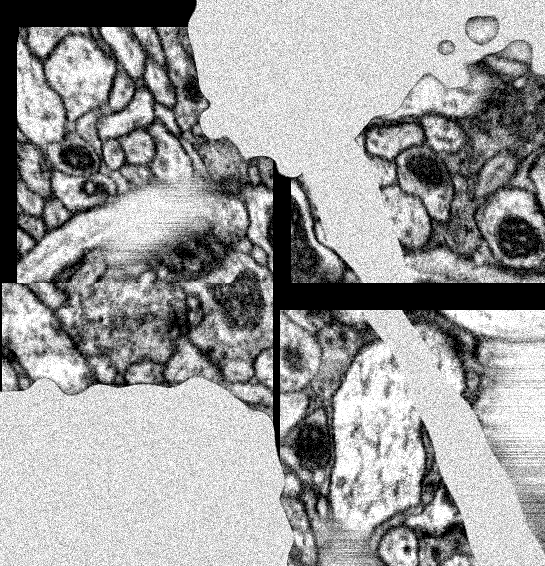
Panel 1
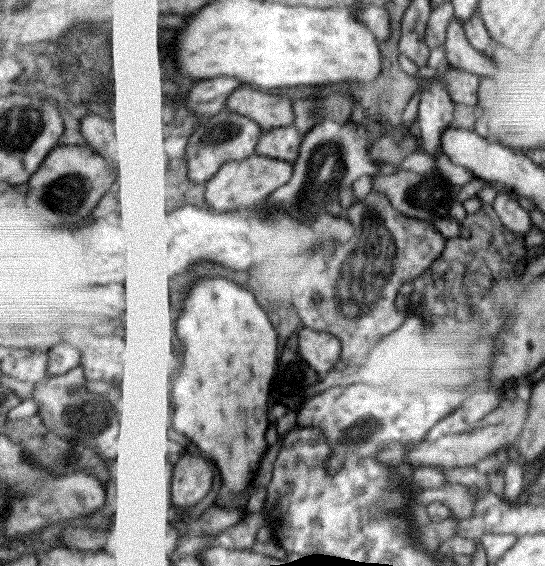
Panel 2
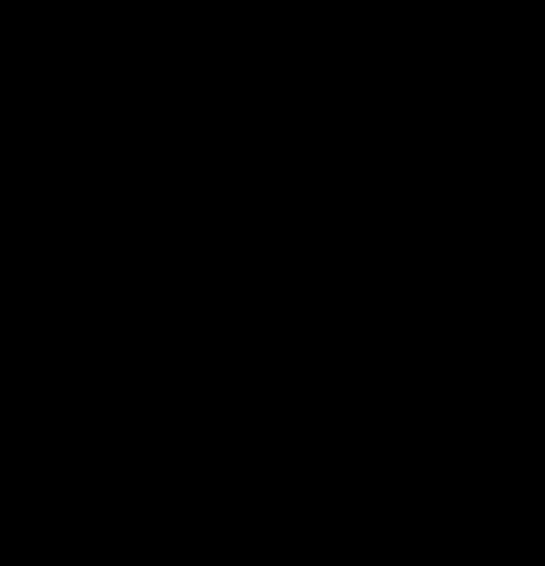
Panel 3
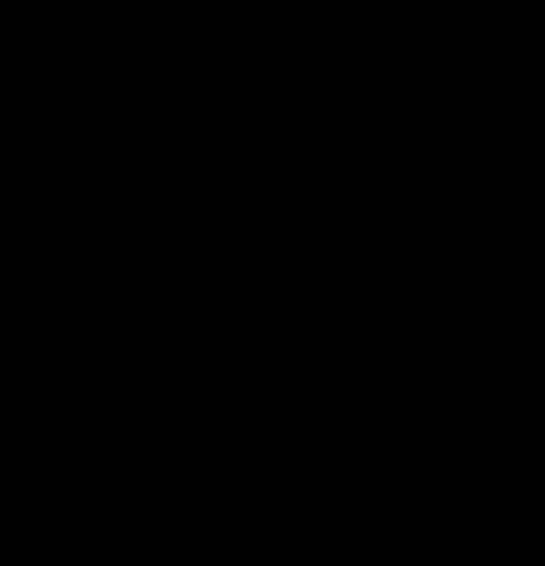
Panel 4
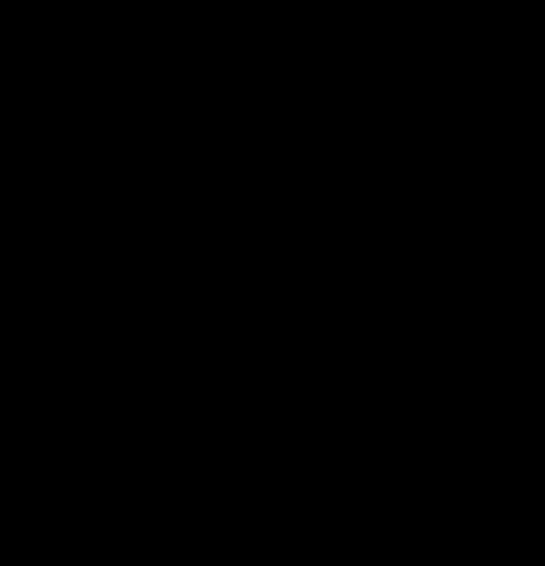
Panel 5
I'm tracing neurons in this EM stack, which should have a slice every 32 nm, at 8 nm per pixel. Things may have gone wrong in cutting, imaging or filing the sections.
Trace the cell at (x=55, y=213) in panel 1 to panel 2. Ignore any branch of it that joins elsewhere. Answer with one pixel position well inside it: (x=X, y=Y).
(x=544, y=158)

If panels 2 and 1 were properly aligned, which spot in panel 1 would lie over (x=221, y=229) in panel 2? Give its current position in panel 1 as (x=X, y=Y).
(x=417, y=264)

